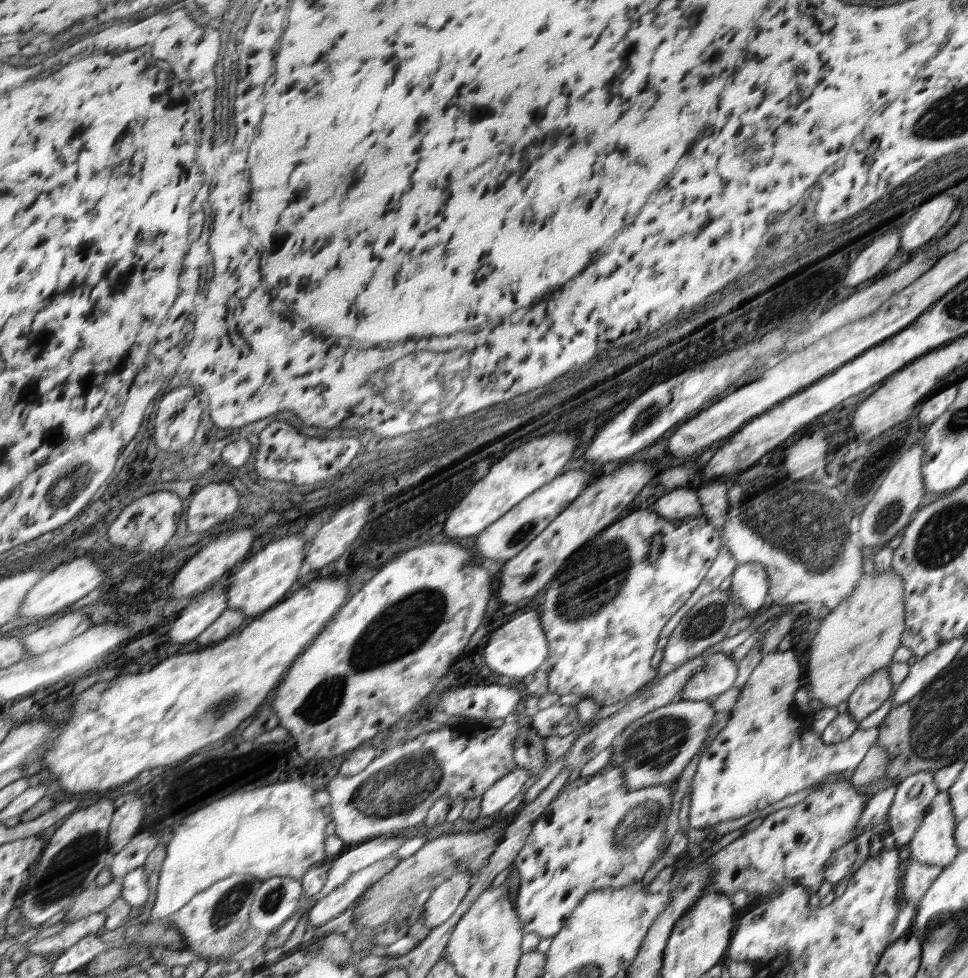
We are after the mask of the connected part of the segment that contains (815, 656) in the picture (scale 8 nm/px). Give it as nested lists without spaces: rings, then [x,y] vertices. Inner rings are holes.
[[[892,566],[888,571],[875,569],[873,573],[866,573],[858,581],[857,589],[827,614],[812,641],[807,672],[812,688],[810,695],[821,700],[821,704],[828,708],[836,708],[841,702],[847,702],[861,682],[894,658],[894,652],[900,646],[900,636],[905,632],[905,613],[904,578],[896,574]]]

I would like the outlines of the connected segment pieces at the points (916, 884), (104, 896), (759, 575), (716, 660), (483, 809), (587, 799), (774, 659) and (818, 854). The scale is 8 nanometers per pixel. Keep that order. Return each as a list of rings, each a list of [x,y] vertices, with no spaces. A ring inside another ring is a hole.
[[[908,859],[905,868],[904,897],[905,902],[913,902],[916,908],[930,885],[937,880],[944,868],[937,865],[923,864]]]
[[[114,882],[100,890],[86,890],[84,894],[79,895],[78,902],[73,904],[65,916],[65,920],[73,920],[75,923],[91,914],[104,911],[106,908],[110,908],[120,896],[123,896],[123,891],[122,882]]]
[[[759,562],[737,564],[733,572],[731,592],[740,604],[741,615],[752,615],[769,605],[769,578]]]
[[[724,653],[711,654],[708,662],[681,688],[678,700],[700,701],[726,692],[733,687],[737,676],[736,663]]]
[[[521,767],[514,769],[512,773],[502,778],[491,789],[486,790],[486,793],[482,796],[479,816],[484,817],[498,813],[520,792],[522,786],[529,779],[528,769],[522,769]]]
[[[608,764],[606,768],[602,768],[600,772],[597,772],[592,777],[588,777],[588,779],[579,777],[572,782],[567,783],[564,788],[560,790],[558,797],[552,800],[544,809],[544,812],[536,819],[522,850],[520,850],[520,853],[518,853],[516,859],[512,863],[513,868],[518,870],[520,875],[520,886],[518,897],[516,898],[516,911],[518,918],[524,925],[525,933],[535,932],[536,934],[539,934],[541,938],[552,938],[556,936],[560,930],[564,928],[565,922],[572,916],[573,909],[576,908],[577,905],[580,905],[589,893],[593,893],[596,890],[609,889],[610,887],[622,888],[634,881],[642,880],[642,876],[644,876],[644,872],[650,868],[650,864],[652,864],[656,858],[662,856],[662,844],[664,844],[664,842],[660,842],[660,840],[662,840],[664,826],[666,826],[666,820],[664,820],[664,818],[668,816],[670,802],[673,801],[674,791],[672,791],[672,786],[675,784],[652,786],[646,789],[642,788],[640,790],[628,791],[625,786],[625,780],[625,770]],[[656,822],[662,822],[662,824],[660,824],[660,830],[654,830],[654,834],[648,834],[648,838],[644,838],[644,836],[646,836],[646,830],[652,828]]]
[[[778,647],[765,654],[750,673],[732,707],[730,720],[700,758],[691,784],[692,796],[688,810],[690,828],[712,827],[718,822],[740,818],[758,809],[767,810],[772,803],[812,786],[830,772],[848,775],[858,767],[868,750],[877,742],[880,736],[878,727],[857,729],[847,740],[830,745],[822,740],[821,734],[812,732],[812,726],[802,724],[802,720],[792,720],[790,698],[794,698],[794,692],[797,692],[799,687],[798,676],[800,667],[792,649],[784,650]]]
[[[847,780],[832,782],[816,792],[808,794],[802,802],[795,806],[788,806],[777,811],[767,812],[759,827],[743,833],[733,842],[722,848],[718,853],[710,856],[706,862],[706,870],[709,878],[714,883],[717,892],[734,894],[738,890],[746,890],[749,895],[765,894],[777,884],[792,879],[805,886],[814,893],[820,888],[822,880],[825,880],[825,869],[833,854],[855,838],[857,822],[861,818],[862,811],[870,801],[869,794],[860,794]]]

